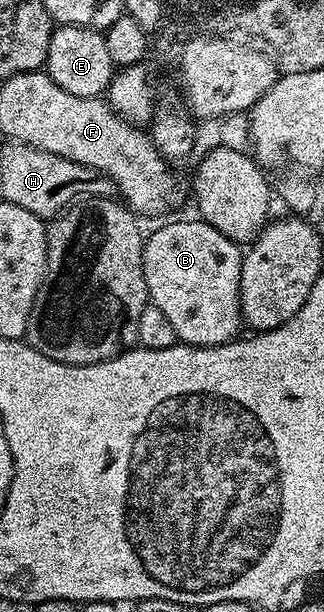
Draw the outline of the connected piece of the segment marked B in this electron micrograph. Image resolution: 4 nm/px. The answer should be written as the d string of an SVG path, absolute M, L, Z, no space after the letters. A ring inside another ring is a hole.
M193 217L158 228L144 240L142 269L146 273L146 289L151 306L162 309L181 344L190 347L217 347L232 342L241 334L240 277L244 273L242 251L237 243L218 233L214 225Z

